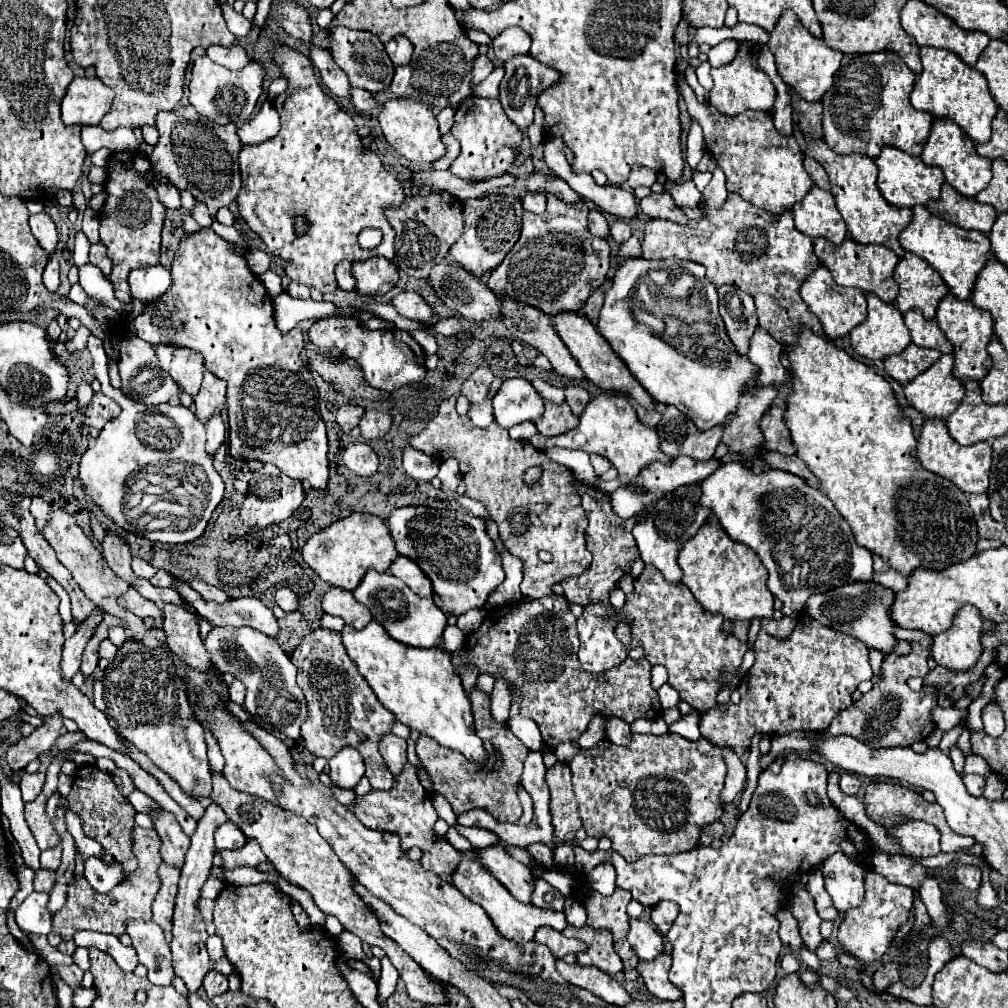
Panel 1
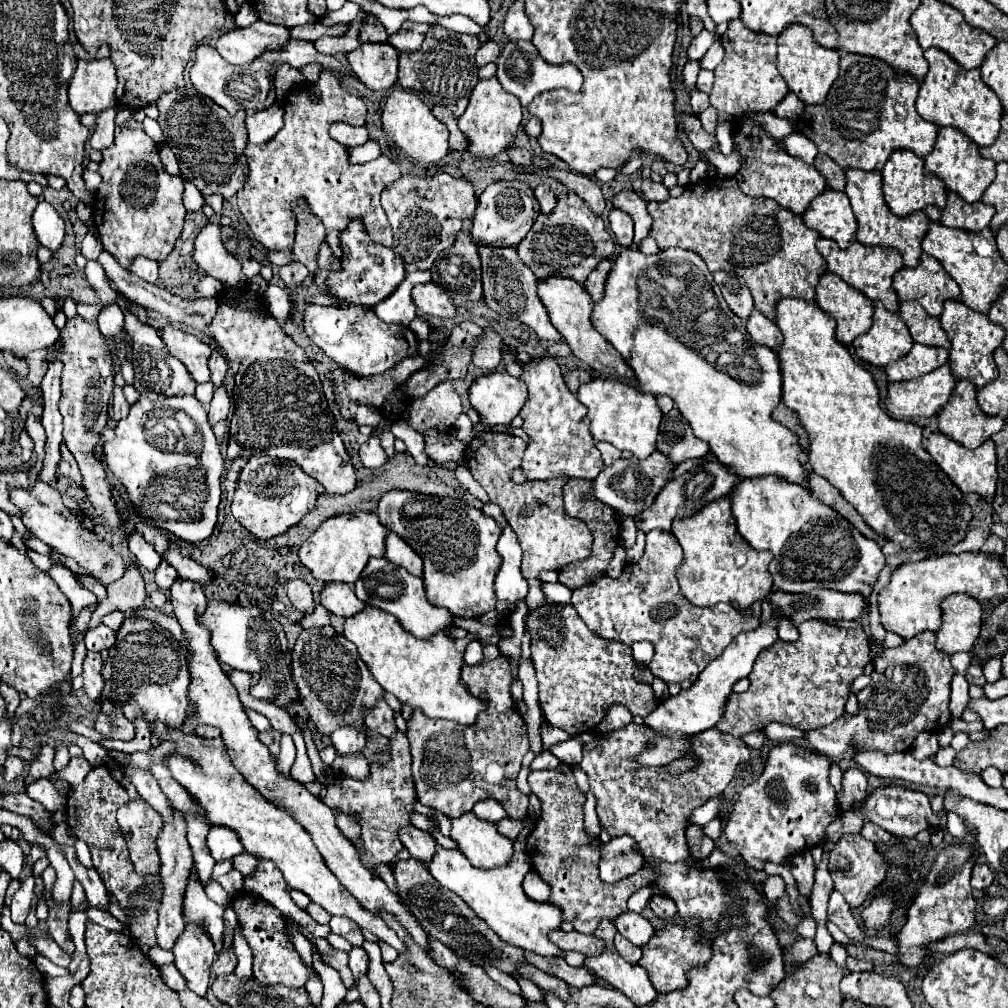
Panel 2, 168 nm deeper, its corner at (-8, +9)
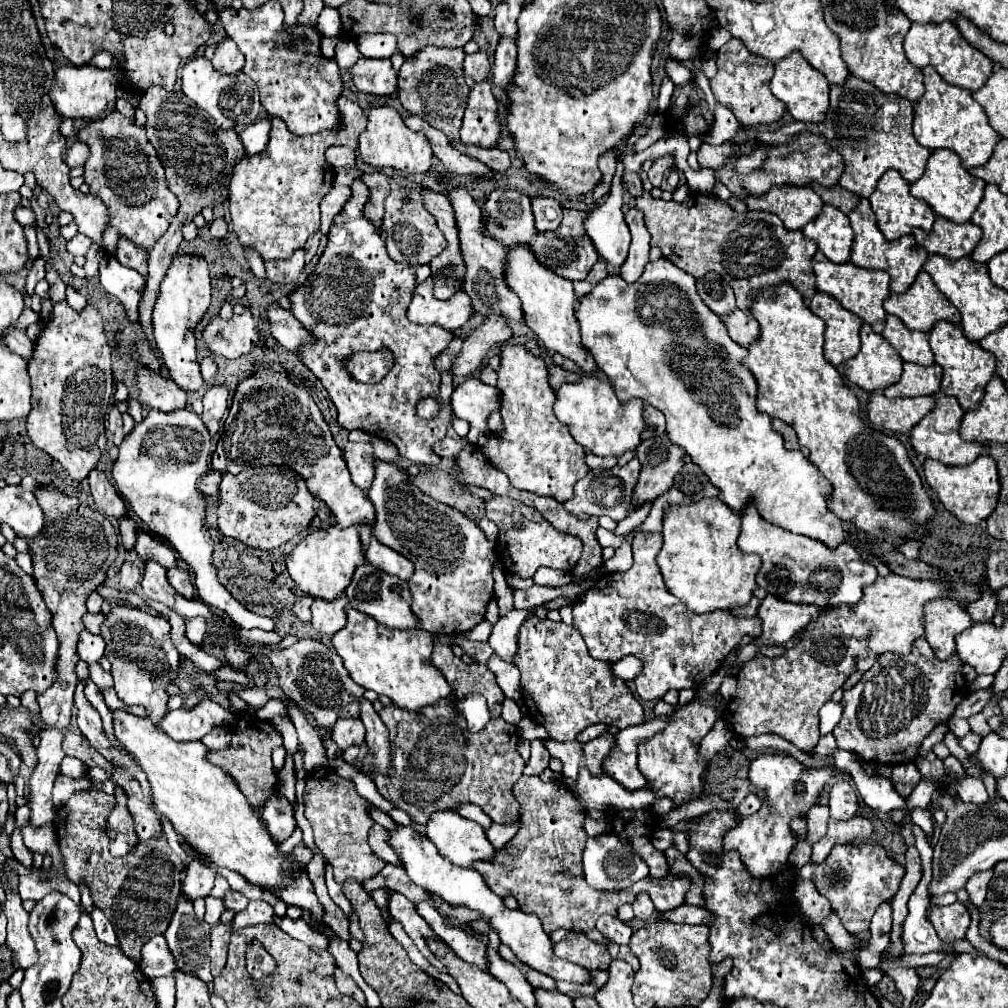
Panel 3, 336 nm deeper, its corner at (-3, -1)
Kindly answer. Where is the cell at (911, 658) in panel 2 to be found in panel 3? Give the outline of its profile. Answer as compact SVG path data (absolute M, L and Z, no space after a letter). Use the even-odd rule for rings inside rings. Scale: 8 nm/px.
M920 636L914 642L912 652L906 658L900 654L894 654L894 652L886 652L886 654L878 656L876 664L868 672L862 674L860 682L854 688L844 692L842 720L838 722L838 726L834 728L832 734L836 738L838 748L852 752L866 762L888 764L888 766L896 766L902 762L914 762L922 740L936 728L936 724L942 718L952 716L958 702L966 696L966 692L968 692L966 688L968 688L968 684L962 678L962 662L958 660L958 656L954 654L948 660L938 660L934 656L934 652L930 650L926 638Z

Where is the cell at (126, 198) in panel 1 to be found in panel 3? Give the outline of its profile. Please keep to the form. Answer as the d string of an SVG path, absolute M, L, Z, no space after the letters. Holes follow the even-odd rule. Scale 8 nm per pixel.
M114 110L100 120L86 122L86 126L76 132L76 138L90 148L90 158L84 164L84 180L90 186L90 194L98 196L110 210L104 246L114 248L118 236L126 236L136 246L152 250L178 212L178 198L166 186L164 168L146 138L146 128L136 126L134 118Z

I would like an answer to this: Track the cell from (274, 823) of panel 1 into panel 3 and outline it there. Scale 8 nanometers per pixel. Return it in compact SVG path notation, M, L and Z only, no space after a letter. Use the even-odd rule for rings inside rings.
M116 710L112 714L114 738L146 772L154 808L174 824L174 830L186 842L212 858L220 868L234 870L260 888L274 888L282 884L284 890L274 892L278 898L286 904L312 912L316 918L324 916L308 874L304 870L284 874L280 866L286 854L278 854L278 846L264 828L260 814L246 802L246 796L238 790L238 784L224 770L218 770L218 766L210 766L210 762L206 762L208 748L202 742L178 742L158 730L150 718L138 718L126 710Z

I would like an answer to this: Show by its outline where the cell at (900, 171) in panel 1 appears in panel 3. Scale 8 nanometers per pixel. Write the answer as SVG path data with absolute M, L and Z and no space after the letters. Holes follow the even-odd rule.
M888 170L880 178L876 190L872 192L872 196L868 200L870 200L870 208L876 214L876 224L878 224L880 232L890 242L892 240L898 240L898 238L902 238L906 234L912 234L914 228L922 228L924 232L930 232L932 230L932 224L936 220L934 212L926 206L926 202L918 202L918 198L914 198L910 194L908 182L904 178L900 178L900 174L896 170Z

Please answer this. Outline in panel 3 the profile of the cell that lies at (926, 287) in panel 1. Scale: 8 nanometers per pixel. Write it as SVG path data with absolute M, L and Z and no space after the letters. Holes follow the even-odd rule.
M920 272L906 294L892 294L884 302L884 310L898 316L908 330L930 332L940 320L960 324L958 308L936 288L928 272Z

